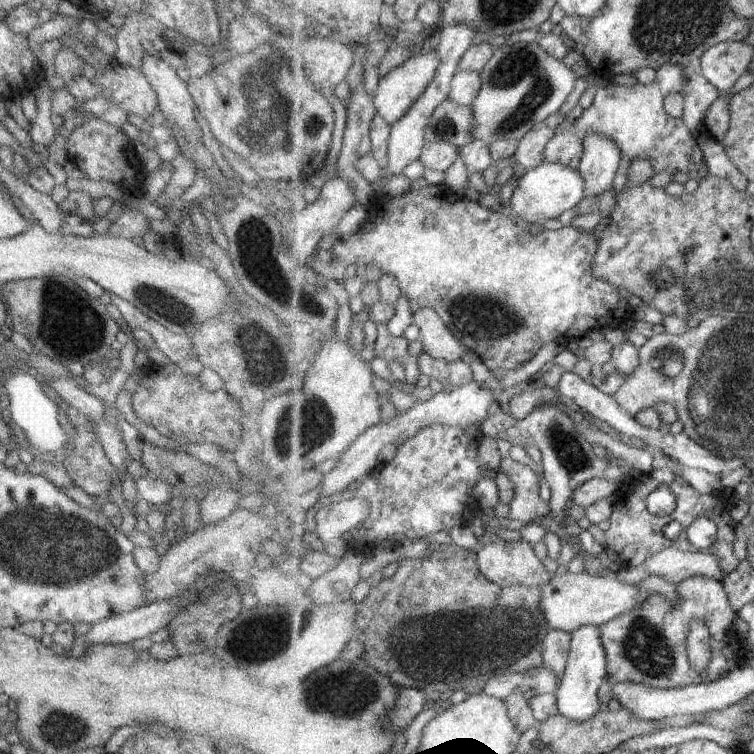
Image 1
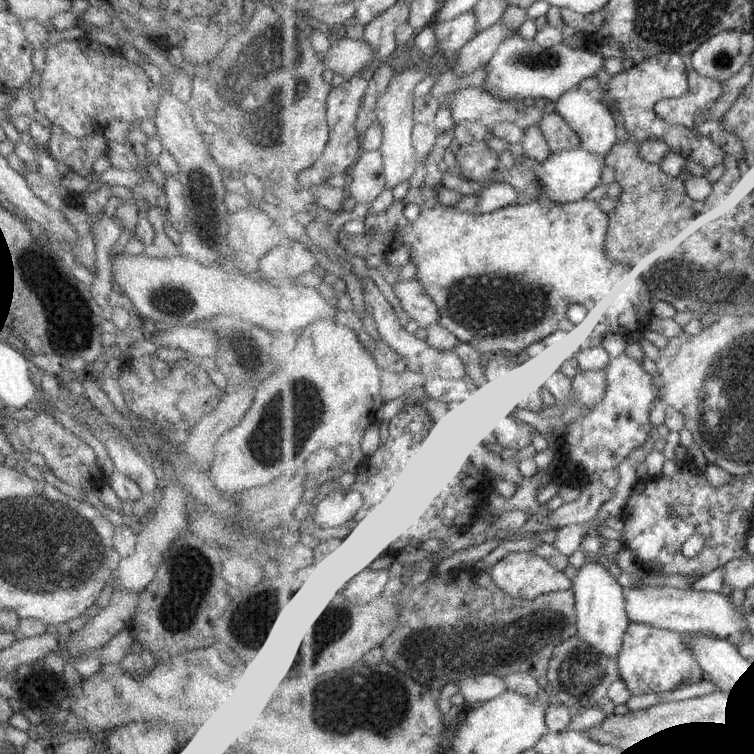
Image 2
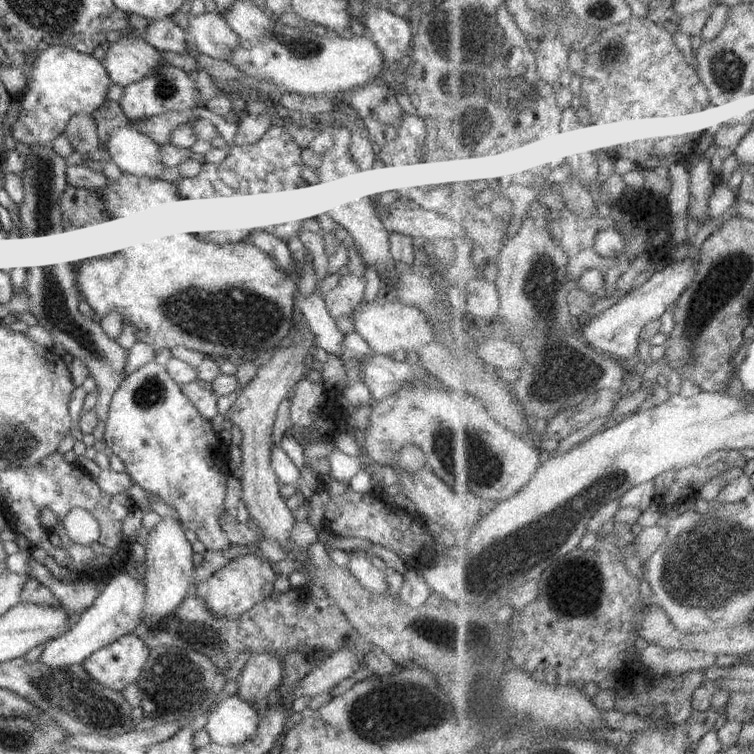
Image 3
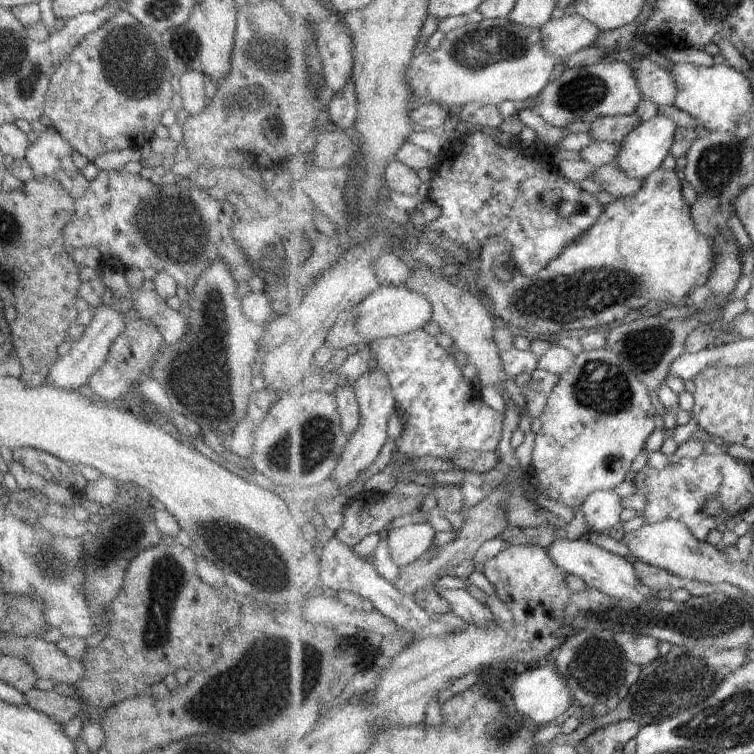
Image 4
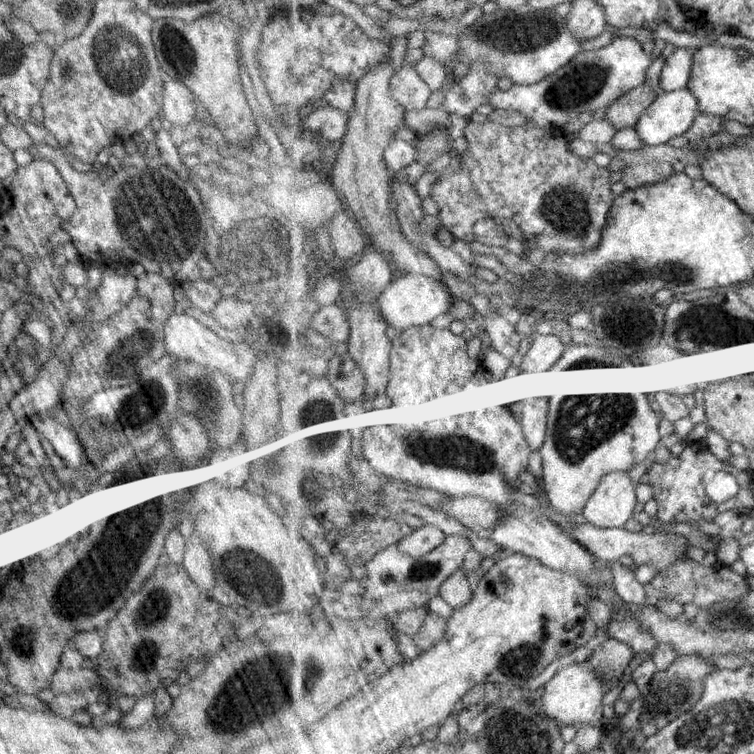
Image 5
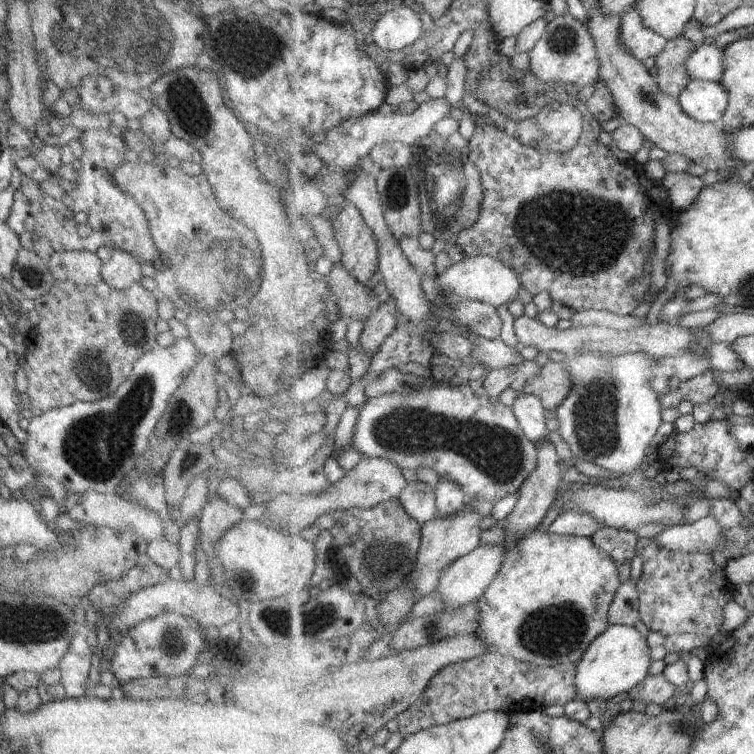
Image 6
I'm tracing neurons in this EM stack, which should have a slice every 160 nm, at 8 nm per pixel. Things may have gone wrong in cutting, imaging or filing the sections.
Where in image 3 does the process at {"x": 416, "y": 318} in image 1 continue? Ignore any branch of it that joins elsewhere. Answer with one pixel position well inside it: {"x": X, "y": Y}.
{"x": 349, "y": 294}

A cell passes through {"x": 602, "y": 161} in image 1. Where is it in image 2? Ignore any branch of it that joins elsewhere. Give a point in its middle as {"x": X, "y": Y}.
{"x": 587, "y": 112}

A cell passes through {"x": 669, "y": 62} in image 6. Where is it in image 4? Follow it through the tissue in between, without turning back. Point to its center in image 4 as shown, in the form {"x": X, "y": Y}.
{"x": 610, "y": 129}

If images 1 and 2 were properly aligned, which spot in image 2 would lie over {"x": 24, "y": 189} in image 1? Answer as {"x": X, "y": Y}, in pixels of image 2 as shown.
{"x": 13, "y": 179}

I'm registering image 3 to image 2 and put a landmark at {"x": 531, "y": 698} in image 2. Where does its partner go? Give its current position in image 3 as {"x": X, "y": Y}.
{"x": 231, "y": 711}

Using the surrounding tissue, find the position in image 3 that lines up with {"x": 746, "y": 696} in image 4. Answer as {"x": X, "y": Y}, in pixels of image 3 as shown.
{"x": 10, "y": 710}

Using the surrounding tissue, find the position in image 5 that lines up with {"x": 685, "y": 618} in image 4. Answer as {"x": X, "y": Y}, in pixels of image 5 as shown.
{"x": 686, "y": 624}

